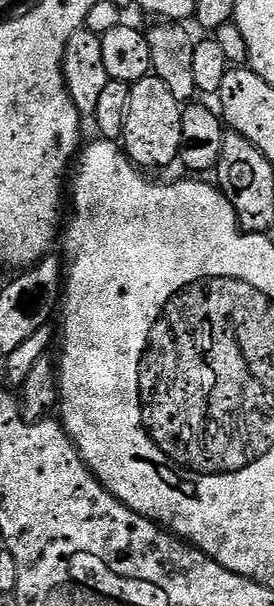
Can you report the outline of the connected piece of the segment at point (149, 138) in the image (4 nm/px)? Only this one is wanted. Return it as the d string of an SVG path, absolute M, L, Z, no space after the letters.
M154 75L136 81L130 91L130 107L126 111L126 127L122 138L122 148L141 170L164 169L176 165L182 143L182 102L174 99L170 87Z

